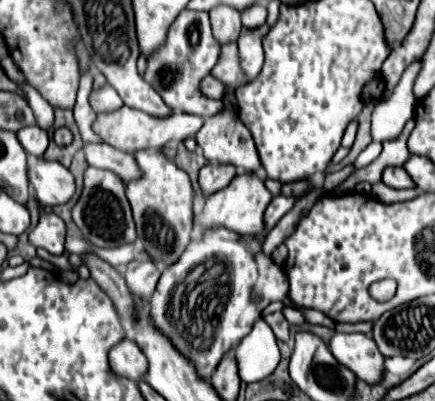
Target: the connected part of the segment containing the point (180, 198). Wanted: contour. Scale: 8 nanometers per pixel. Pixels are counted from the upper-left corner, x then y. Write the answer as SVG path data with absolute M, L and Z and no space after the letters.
M140 149L140 151L134 153L134 159L136 159L138 167L140 167L140 177L126 183L126 197L128 197L130 205L132 205L138 239L142 241L144 249L154 259L154 263L170 265L182 255L182 251L190 243L190 233L192 233L192 195L194 195L192 183L190 183L188 175L180 167L176 167L174 161L166 159L166 155L162 151L152 153L152 151Z

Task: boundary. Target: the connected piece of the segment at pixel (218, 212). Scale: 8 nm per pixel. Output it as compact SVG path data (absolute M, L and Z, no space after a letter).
M240 173L232 179L230 187L224 187L216 193L212 193L206 199L206 205L202 209L202 213L194 215L194 225L196 227L196 235L202 235L206 231L212 231L216 227L226 227L228 231L234 231L238 235L252 235L252 237L260 237L266 227L264 227L264 211L268 207L272 199L272 193L264 187L262 179L258 175L252 173Z

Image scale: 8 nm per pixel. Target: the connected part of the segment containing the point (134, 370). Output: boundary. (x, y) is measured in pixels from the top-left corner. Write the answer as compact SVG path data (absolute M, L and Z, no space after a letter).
M122 339L118 345L114 345L108 353L108 359L110 359L110 367L116 375L128 377L132 381L140 381L148 369L144 353L130 339Z

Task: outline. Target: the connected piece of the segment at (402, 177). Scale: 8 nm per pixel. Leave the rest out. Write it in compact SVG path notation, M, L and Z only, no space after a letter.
M388 167L382 175L382 181L394 189L414 189L416 187L412 177L402 167Z

